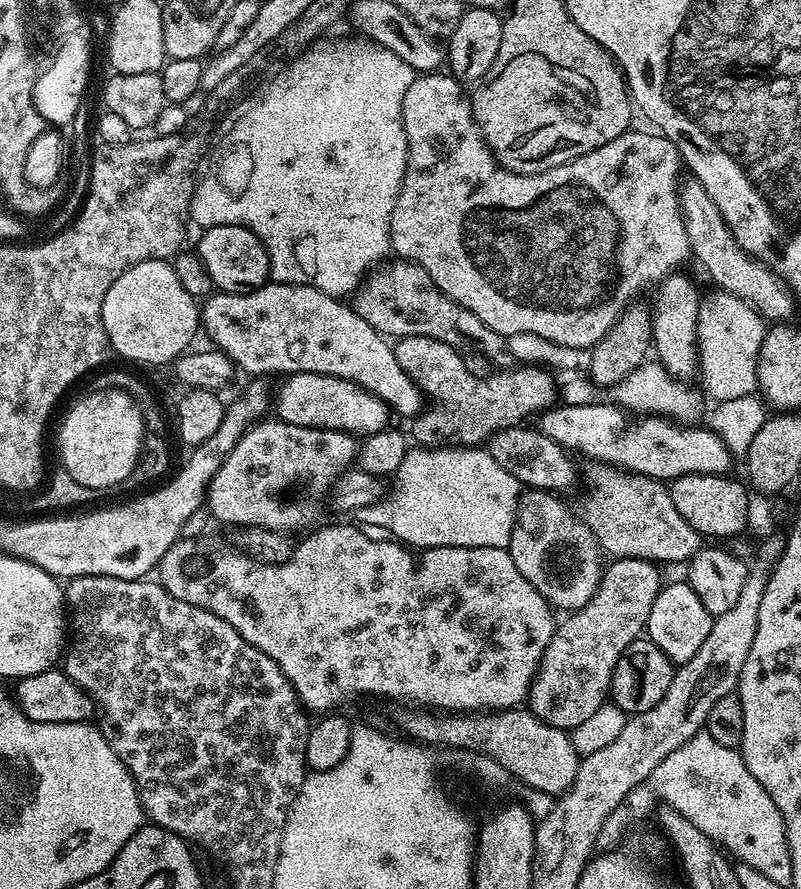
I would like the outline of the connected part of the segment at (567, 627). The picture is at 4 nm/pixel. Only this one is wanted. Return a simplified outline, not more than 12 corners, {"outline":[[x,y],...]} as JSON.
{"outline":[[613,559],[557,625],[528,692],[567,732],[605,707],[664,585]]}

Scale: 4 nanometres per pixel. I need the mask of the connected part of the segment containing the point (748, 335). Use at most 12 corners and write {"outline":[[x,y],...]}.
{"outline":[[719,290],[696,326],[712,402],[753,395],[766,321]]}

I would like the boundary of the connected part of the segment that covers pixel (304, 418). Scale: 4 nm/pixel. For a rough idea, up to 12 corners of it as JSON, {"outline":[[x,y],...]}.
{"outline":[[294,372],[274,412],[294,426],[363,438],[390,409],[346,378]]}

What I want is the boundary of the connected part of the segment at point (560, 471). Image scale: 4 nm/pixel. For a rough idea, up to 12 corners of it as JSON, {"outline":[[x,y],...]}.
{"outline":[[513,426],[486,451],[528,490],[578,480],[568,449],[537,427]]}

